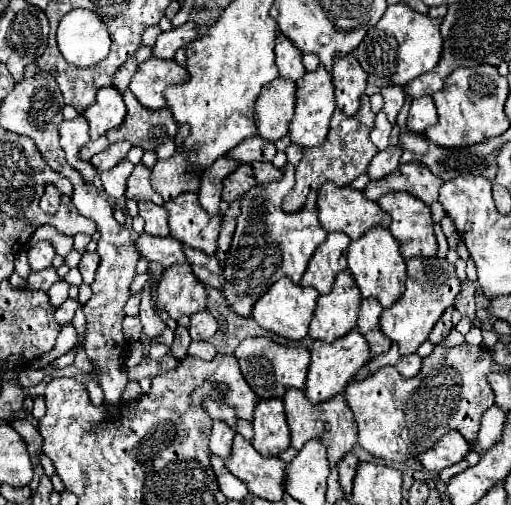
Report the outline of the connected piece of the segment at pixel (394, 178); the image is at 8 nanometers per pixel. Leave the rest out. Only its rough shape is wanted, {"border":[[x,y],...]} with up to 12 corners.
{"border":[[420,162],[398,166],[386,178],[368,182],[364,194],[408,192],[430,206],[442,178]]}

